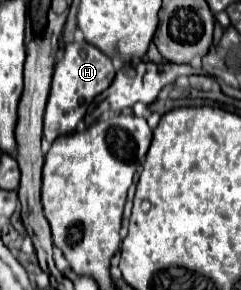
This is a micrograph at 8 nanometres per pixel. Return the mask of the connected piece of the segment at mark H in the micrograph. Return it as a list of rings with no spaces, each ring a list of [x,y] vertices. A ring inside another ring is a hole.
[[[71,42],[65,46],[61,54],[61,62],[55,64],[53,80],[51,80],[51,92],[47,98],[45,108],[45,138],[47,142],[53,142],[59,136],[73,134],[79,120],[87,114],[87,106],[93,102],[97,94],[107,90],[115,78],[115,68],[103,52],[99,52],[95,46],[87,42]]]

